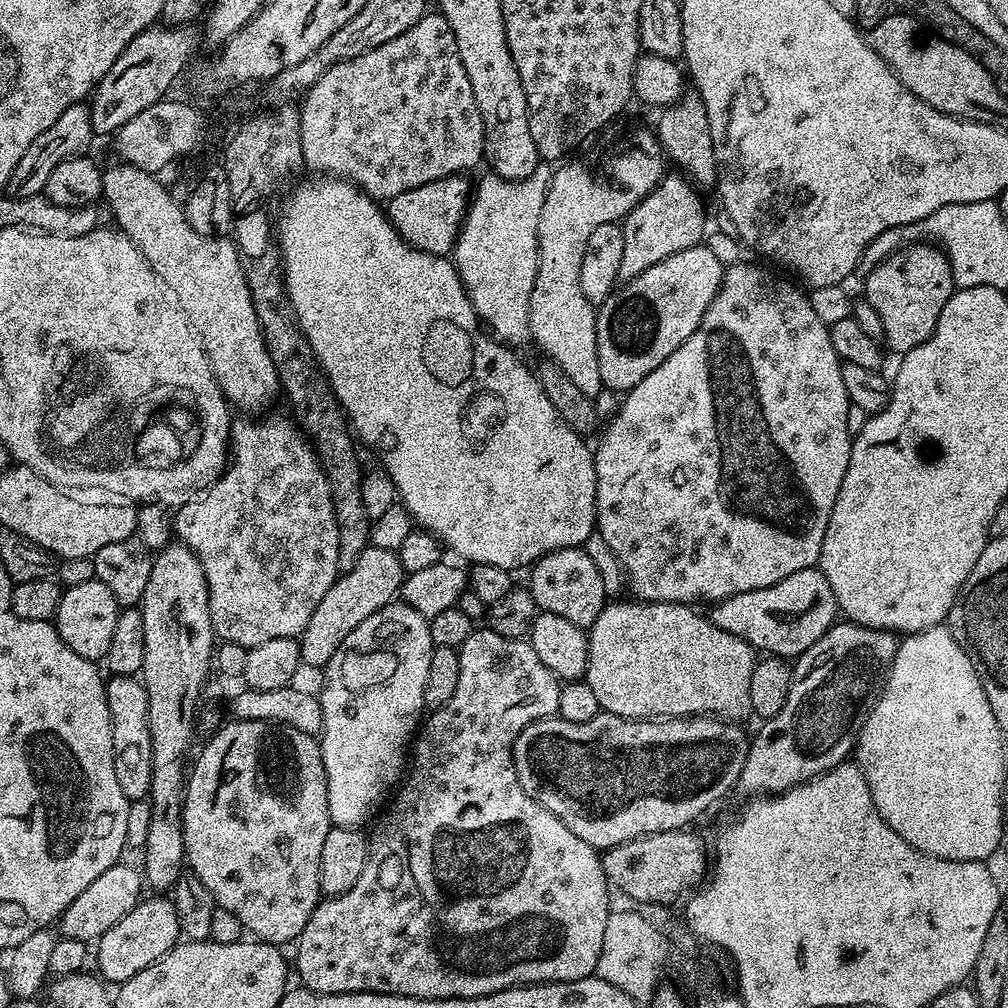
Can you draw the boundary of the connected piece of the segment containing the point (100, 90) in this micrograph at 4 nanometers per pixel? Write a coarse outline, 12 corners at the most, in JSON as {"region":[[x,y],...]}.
{"region":[[153,26],[118,54],[90,97],[111,137],[165,99],[196,50],[192,26]]}

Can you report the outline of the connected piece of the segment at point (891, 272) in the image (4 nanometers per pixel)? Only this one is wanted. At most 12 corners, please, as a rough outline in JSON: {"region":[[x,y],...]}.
{"region":[[917,242],[863,277],[897,354],[938,326],[954,285],[946,254]]}

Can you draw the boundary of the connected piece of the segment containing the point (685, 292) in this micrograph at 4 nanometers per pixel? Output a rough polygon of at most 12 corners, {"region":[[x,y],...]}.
{"region":[[703,243],[625,280],[596,313],[604,388],[627,394],[724,283]]}

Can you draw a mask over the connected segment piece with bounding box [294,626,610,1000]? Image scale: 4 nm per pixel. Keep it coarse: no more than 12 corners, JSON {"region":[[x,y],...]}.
{"region":[[480,627],[368,861],[295,941],[325,996],[595,973],[597,849],[522,790],[562,684]]}

